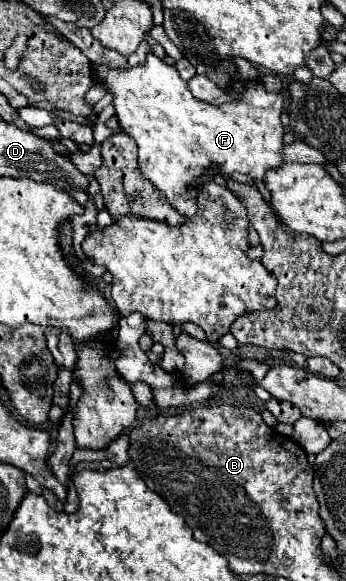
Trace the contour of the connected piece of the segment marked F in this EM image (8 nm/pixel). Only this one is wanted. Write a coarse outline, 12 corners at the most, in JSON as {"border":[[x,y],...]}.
{"border":[[148,54],[94,78],[142,174],[186,218],[198,178],[280,168],[284,98],[196,100]]}

